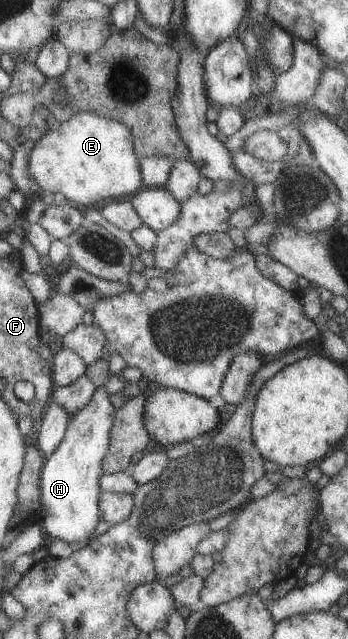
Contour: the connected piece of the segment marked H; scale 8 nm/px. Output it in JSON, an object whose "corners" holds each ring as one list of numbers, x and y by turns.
{"corners":[[103,386,95,388,92,397,86,402,86,405,78,408,69,417,61,442,43,461,38,480,38,513,40,515,40,525,42,525,44,533,50,535,52,539,61,539,64,543,80,542,86,538,90,539,96,523,100,520,97,499,100,492,99,479,103,474,101,463,108,447,109,433,115,412,110,399,110,395,106,393]]}

